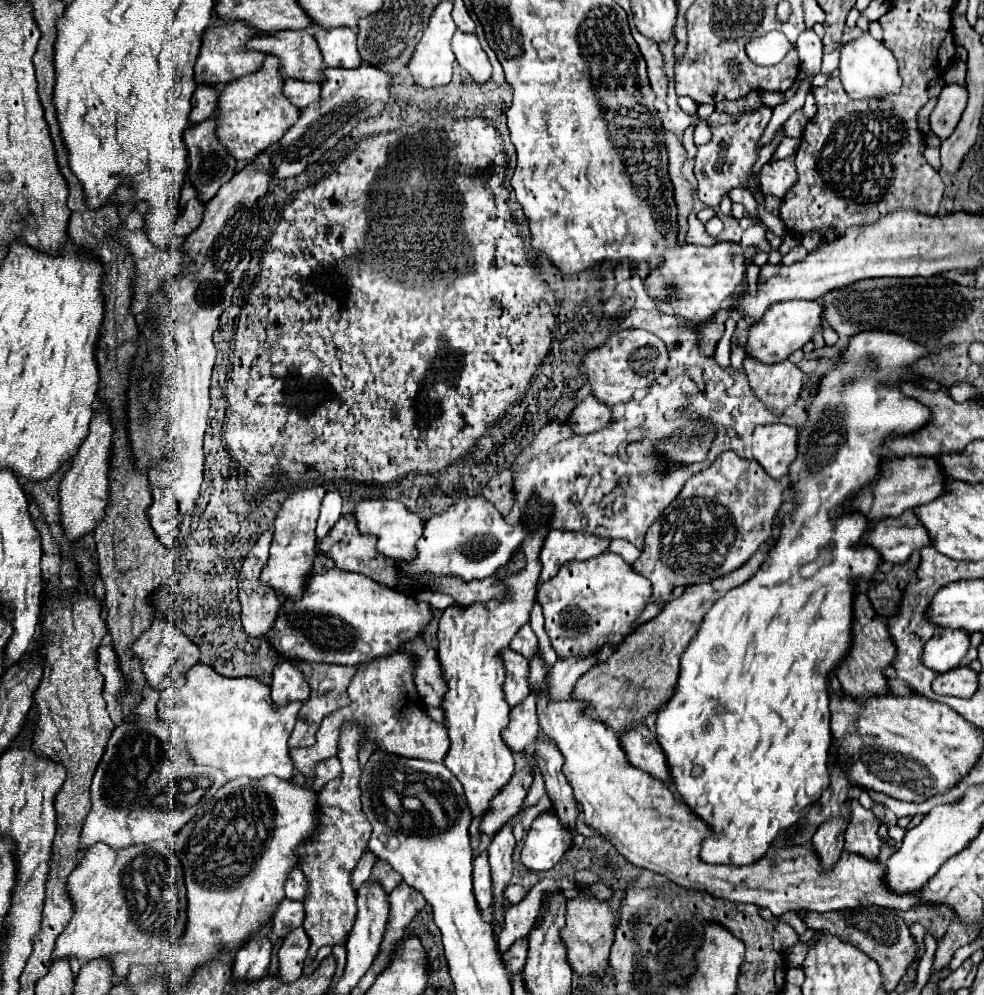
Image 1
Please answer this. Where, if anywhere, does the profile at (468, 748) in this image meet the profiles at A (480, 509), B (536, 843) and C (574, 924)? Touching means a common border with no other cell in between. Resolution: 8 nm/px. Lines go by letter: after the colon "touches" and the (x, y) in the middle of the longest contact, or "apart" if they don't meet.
A: touches (525, 538)
B: apart
C: apart

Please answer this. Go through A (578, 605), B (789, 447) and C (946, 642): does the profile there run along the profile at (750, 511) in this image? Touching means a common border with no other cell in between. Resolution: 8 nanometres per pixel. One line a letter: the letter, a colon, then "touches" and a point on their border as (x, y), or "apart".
A: touches (647, 579)
B: touches (766, 471)
C: apart

